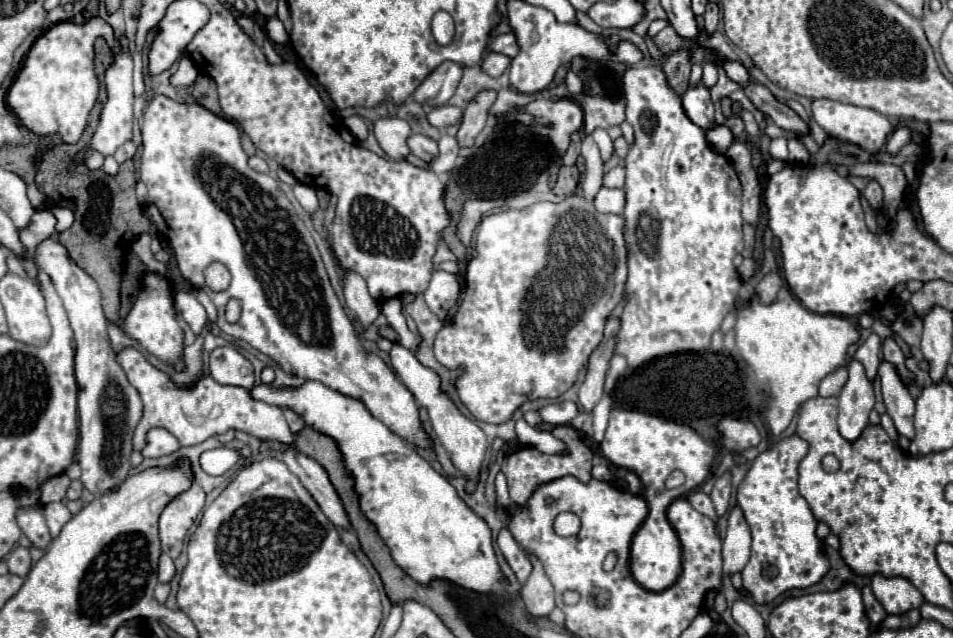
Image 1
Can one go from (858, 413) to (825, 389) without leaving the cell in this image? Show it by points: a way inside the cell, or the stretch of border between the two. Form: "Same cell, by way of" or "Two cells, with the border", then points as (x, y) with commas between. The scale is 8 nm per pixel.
Two cells, with the border (837, 397), (840, 395), (842, 388), (846, 385), (846, 382), (849, 378), (848, 367), (846, 365)

